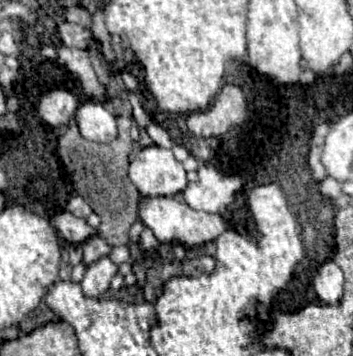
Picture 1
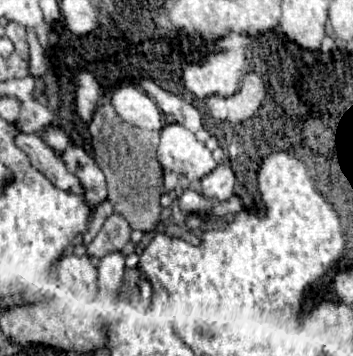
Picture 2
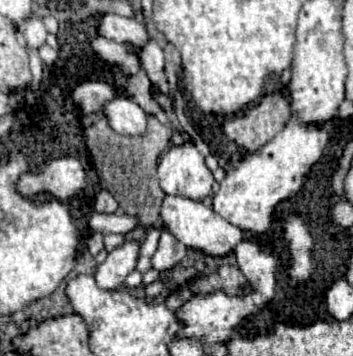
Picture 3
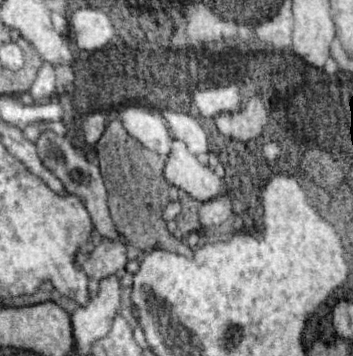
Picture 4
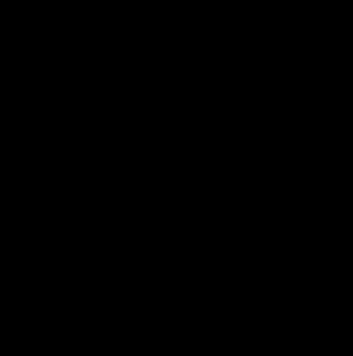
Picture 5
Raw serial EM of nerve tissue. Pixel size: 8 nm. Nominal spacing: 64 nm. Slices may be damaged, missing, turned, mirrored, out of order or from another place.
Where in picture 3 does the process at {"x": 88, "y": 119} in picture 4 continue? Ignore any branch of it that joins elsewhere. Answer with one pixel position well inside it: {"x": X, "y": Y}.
{"x": 91, "y": 95}

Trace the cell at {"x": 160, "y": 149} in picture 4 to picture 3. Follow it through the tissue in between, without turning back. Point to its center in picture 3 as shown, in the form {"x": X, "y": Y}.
{"x": 124, "y": 116}

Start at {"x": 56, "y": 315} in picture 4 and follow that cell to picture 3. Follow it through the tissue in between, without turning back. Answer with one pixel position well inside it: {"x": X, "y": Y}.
{"x": 64, "y": 344}

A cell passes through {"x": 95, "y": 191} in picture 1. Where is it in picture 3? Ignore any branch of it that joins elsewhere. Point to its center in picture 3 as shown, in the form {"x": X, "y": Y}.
{"x": 128, "y": 167}

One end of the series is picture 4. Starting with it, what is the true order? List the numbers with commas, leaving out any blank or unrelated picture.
4, 2, 1, 3

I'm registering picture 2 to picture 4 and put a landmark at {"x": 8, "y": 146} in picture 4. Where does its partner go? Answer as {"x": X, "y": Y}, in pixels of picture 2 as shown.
{"x": 4, "y": 134}

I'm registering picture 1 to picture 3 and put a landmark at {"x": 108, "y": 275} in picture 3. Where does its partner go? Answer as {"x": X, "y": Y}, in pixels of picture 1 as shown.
{"x": 92, "y": 281}

